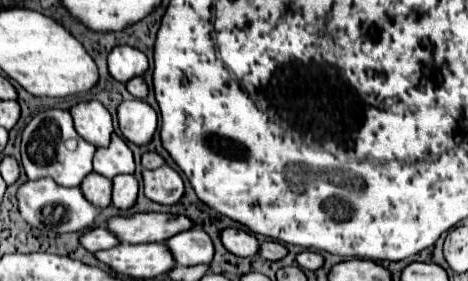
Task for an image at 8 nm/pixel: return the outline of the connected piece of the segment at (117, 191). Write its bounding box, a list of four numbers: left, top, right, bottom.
[112,174,138,208]

